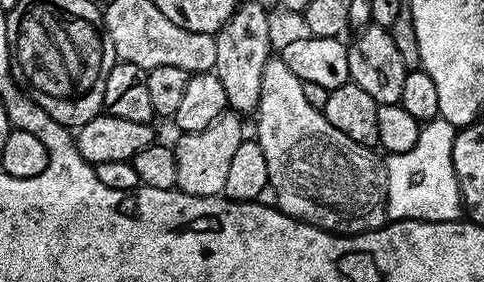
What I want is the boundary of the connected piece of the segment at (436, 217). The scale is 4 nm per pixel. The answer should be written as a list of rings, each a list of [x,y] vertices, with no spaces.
[[[441,118],[431,120],[422,124],[422,133],[412,150],[385,157],[388,186],[386,212],[391,221],[452,222],[463,219],[462,191],[454,169],[455,135],[453,124]]]

